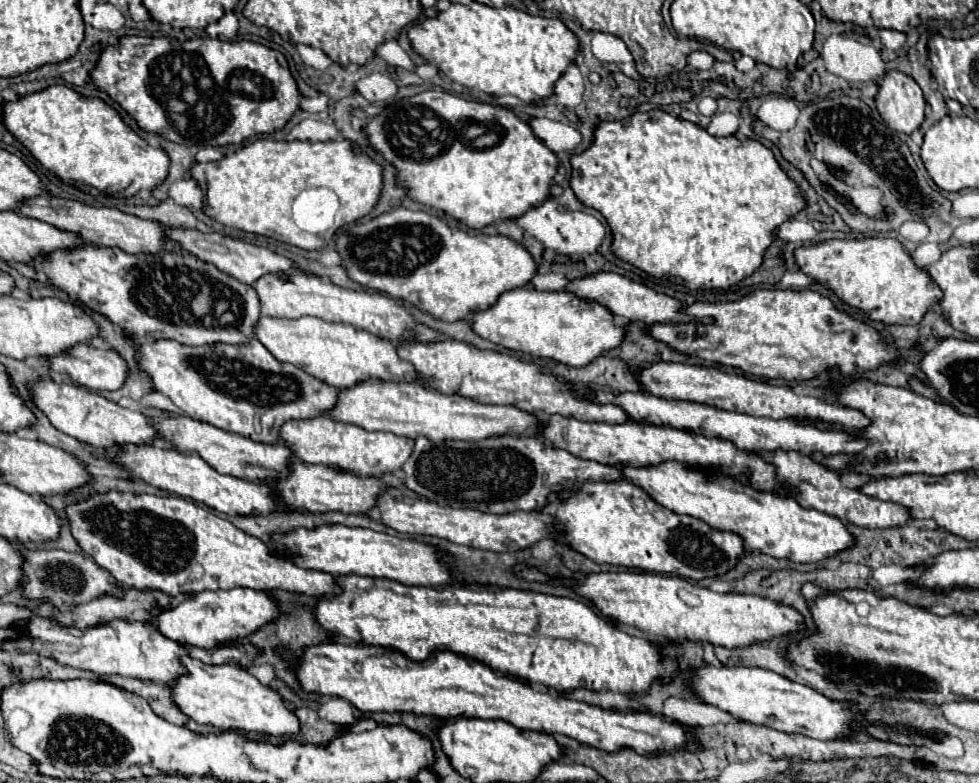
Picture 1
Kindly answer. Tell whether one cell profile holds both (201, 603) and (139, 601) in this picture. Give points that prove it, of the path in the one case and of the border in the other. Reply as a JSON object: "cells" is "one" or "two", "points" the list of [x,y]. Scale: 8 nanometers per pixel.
{"cells":"two","points":[[145,621],[149,618],[149,611],[153,605],[157,604],[164,608],[171,608],[189,597]]}

